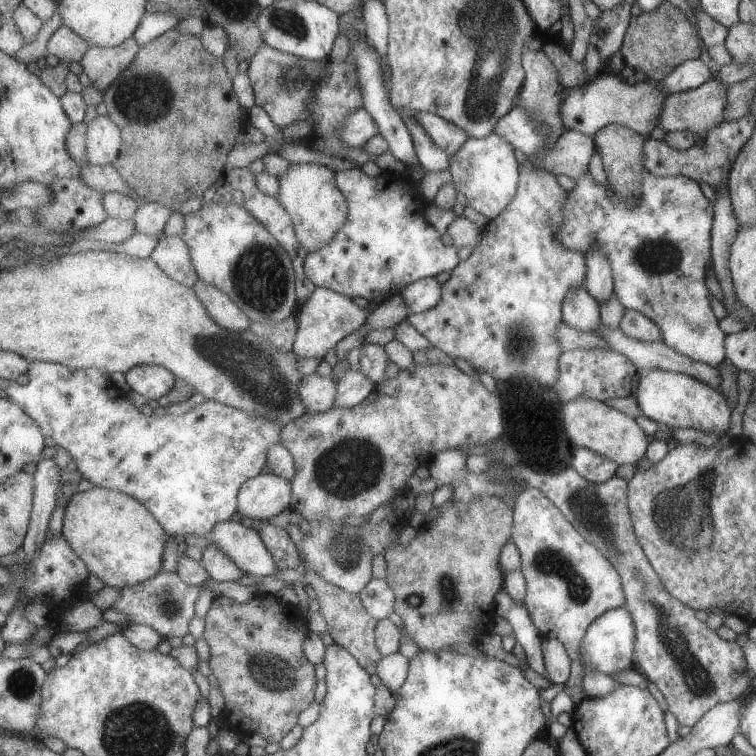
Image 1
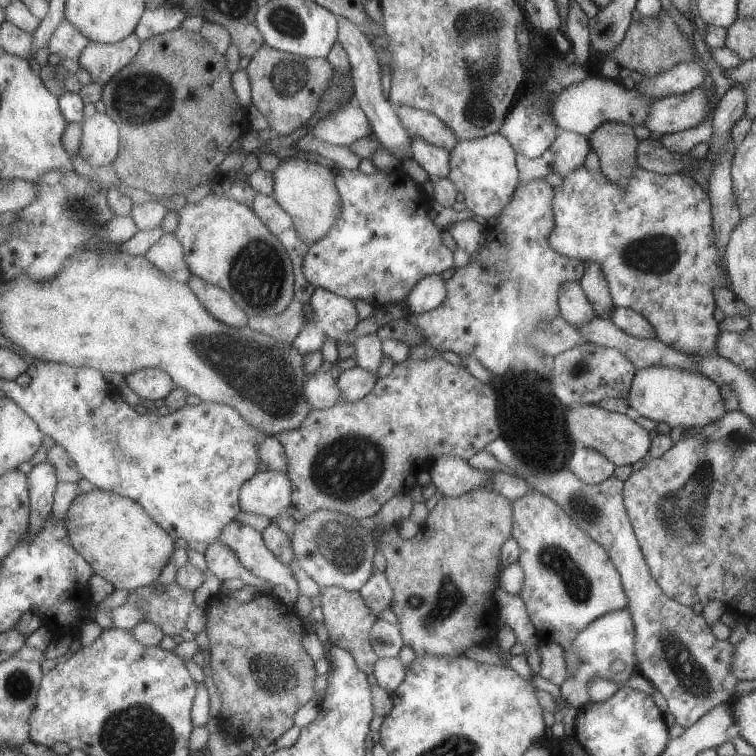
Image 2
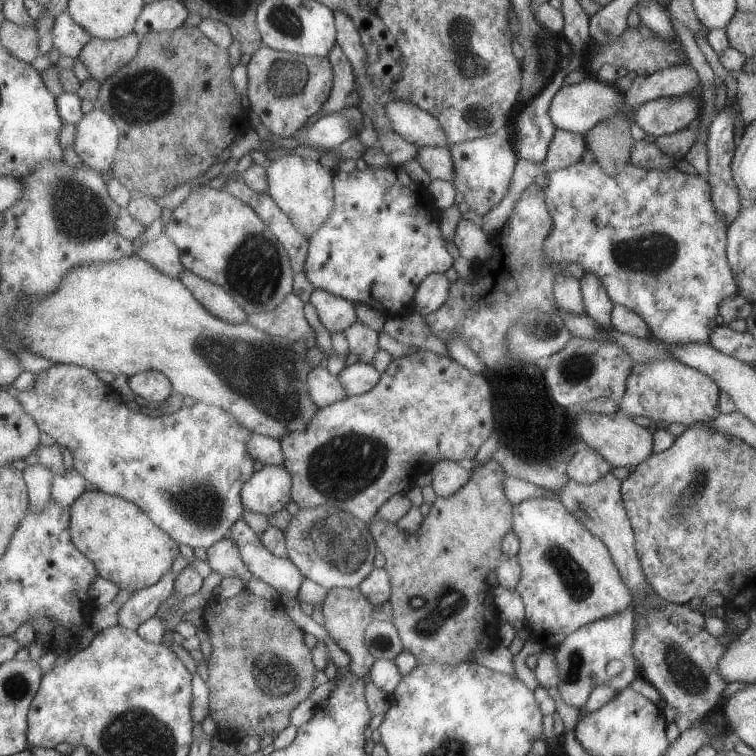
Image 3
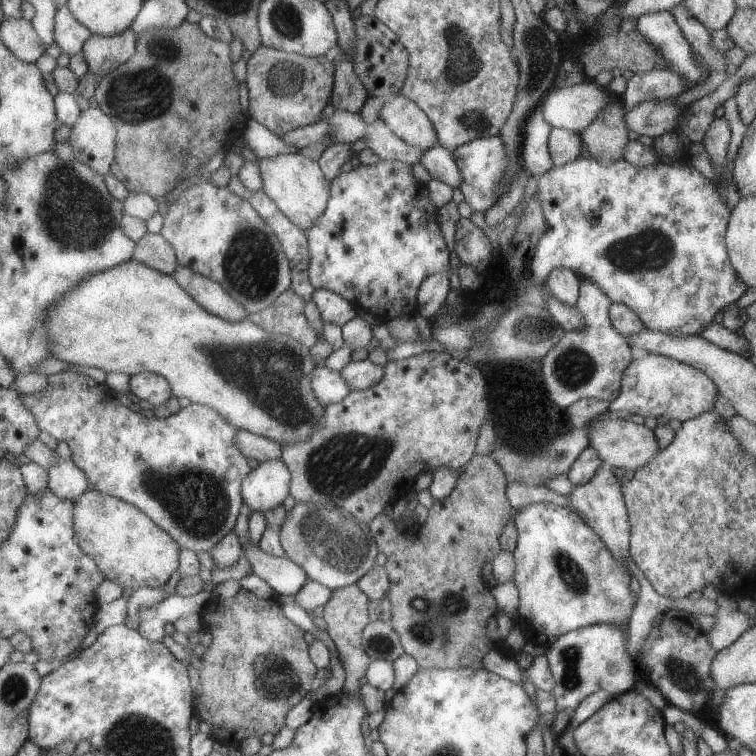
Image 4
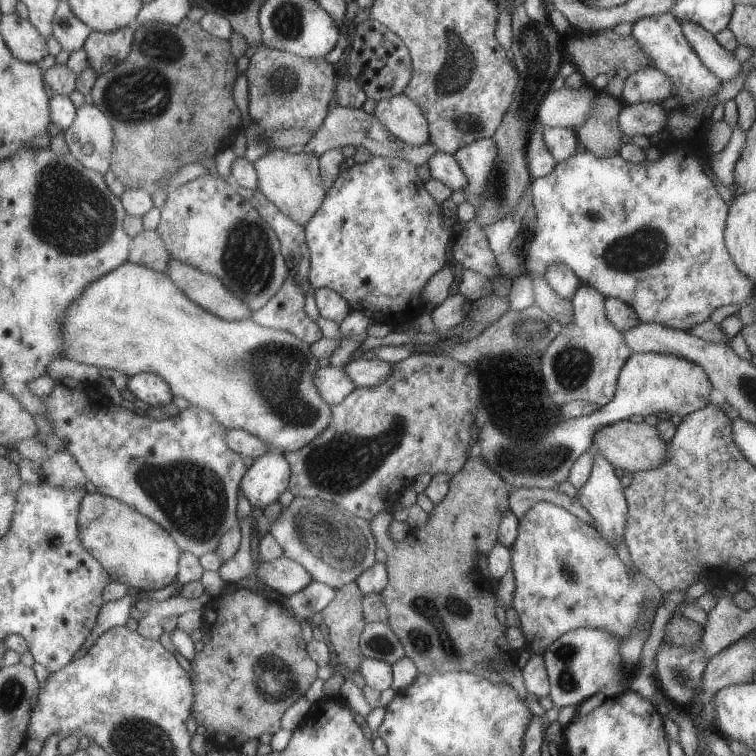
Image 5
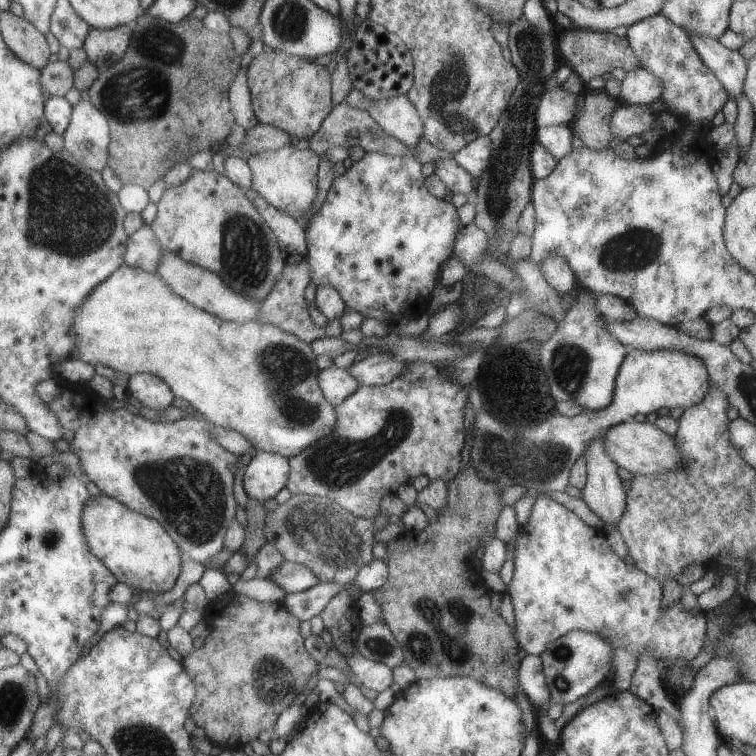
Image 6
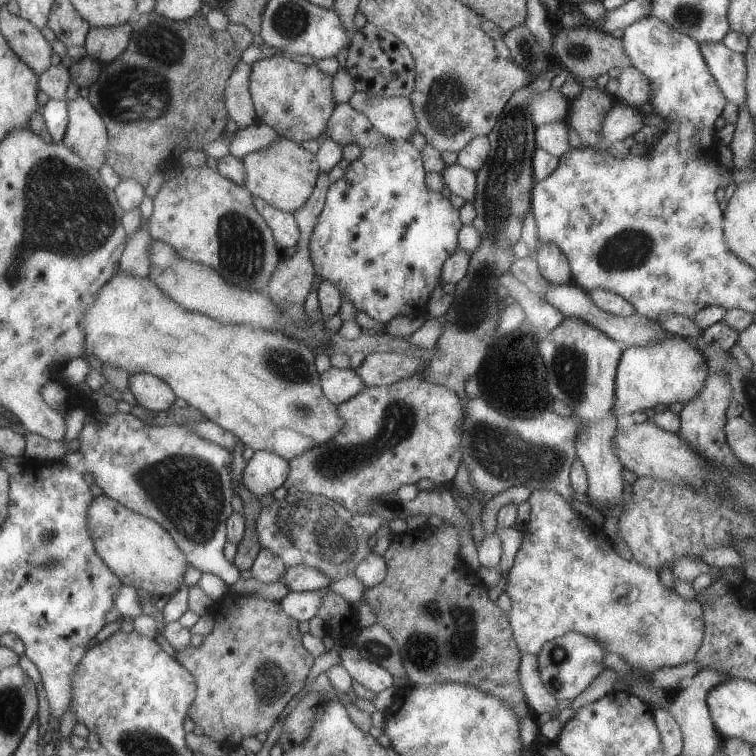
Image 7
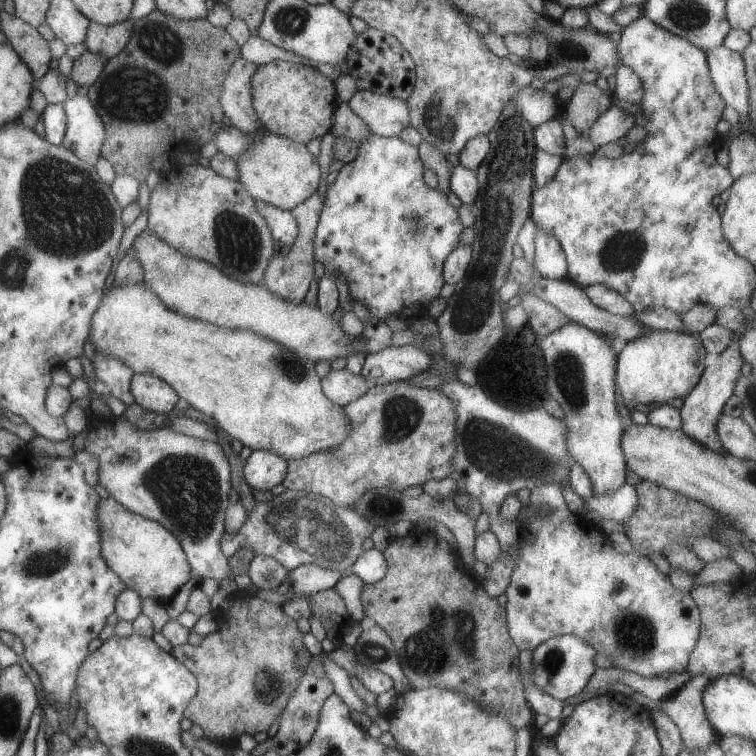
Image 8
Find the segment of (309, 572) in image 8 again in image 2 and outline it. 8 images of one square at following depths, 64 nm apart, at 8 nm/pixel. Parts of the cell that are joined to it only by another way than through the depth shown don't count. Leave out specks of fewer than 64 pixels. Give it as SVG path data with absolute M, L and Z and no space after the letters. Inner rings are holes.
M240 521L229 522L218 535L218 540L236 553L242 566L246 567L253 575L264 578L274 586L272 595L291 608L296 604L298 595L301 594L298 589L298 582L292 575L291 566L284 565L278 557L271 553L271 550L264 544L263 536L250 525Z

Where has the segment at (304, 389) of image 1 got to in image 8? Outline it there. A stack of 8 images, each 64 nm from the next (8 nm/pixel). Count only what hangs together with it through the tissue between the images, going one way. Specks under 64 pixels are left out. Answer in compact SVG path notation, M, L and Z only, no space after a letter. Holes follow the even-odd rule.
M348 367L341 370L332 369L328 375L321 378L321 385L324 394L341 407L360 398L370 387L360 372L356 374Z

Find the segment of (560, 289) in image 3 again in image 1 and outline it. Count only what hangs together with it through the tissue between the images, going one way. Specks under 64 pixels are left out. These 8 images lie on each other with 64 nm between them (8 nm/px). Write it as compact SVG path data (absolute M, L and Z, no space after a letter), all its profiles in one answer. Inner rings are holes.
M586 289L569 290L562 303L563 322L584 332L595 332L601 325L600 303Z

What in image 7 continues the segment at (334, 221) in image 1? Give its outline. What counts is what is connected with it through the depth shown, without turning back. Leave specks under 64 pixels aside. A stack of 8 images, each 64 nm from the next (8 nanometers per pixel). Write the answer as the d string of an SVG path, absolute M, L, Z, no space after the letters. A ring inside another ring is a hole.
M284 137L265 147L264 150L248 153L242 160L247 178L244 186L250 194L292 214L304 206L316 186L317 176L321 171L317 156L313 152Z

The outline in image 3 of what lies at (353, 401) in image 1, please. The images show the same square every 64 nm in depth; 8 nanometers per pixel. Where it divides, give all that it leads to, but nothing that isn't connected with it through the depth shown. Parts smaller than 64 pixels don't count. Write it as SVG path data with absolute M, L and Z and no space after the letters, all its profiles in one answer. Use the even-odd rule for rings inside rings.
M357 362L343 368L337 377L347 396L355 397L372 390L378 384L381 374L373 365Z

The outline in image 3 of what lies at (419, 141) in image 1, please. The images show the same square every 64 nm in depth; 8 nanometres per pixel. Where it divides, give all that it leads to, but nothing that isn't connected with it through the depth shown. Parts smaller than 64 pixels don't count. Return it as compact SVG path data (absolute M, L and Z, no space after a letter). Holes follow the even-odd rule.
M449 146L417 147L415 159L426 170L431 179L452 181L455 176Z

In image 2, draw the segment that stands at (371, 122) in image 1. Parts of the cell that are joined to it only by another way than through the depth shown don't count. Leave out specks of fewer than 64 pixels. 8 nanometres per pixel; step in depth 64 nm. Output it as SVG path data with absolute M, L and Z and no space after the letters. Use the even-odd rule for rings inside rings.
M354 96L343 109L319 120L310 133L328 144L350 147L355 141L371 135L373 128Z

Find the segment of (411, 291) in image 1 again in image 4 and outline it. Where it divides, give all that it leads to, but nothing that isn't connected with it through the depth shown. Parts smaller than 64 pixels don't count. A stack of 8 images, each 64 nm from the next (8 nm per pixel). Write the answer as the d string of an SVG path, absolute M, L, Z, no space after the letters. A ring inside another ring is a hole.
M438 271L428 275L417 292L418 306L422 316L429 319L436 315L444 306L450 289L450 275L448 271Z

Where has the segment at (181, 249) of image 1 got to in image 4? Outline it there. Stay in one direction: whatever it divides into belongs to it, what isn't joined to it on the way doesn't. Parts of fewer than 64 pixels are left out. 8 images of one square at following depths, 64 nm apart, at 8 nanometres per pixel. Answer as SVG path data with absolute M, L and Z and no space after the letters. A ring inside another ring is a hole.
M147 232L135 243L132 259L147 264L162 274L173 276L179 262L174 247L160 233Z

